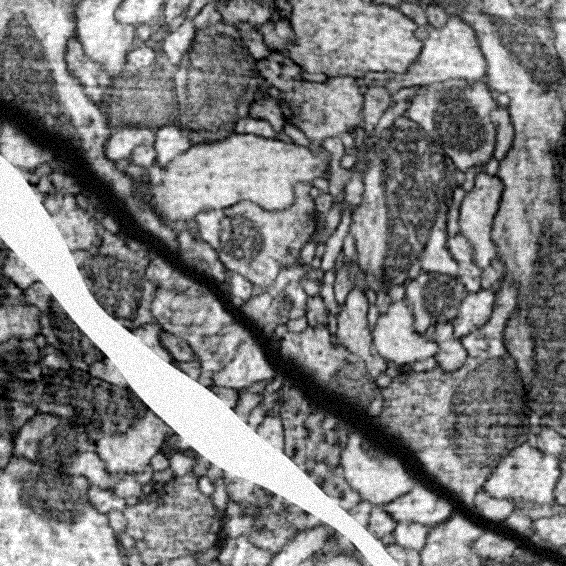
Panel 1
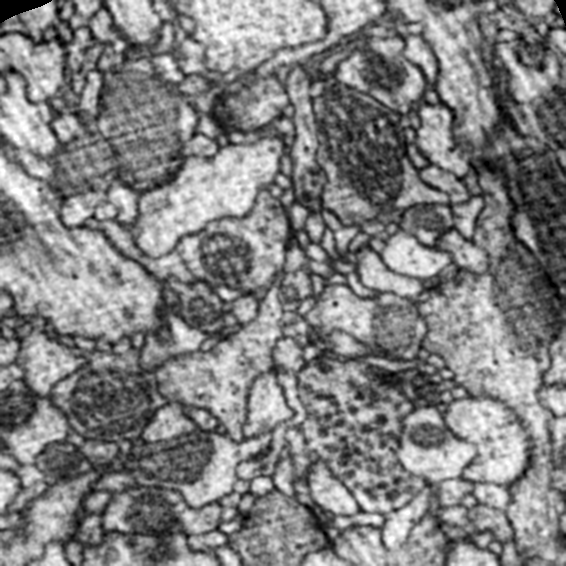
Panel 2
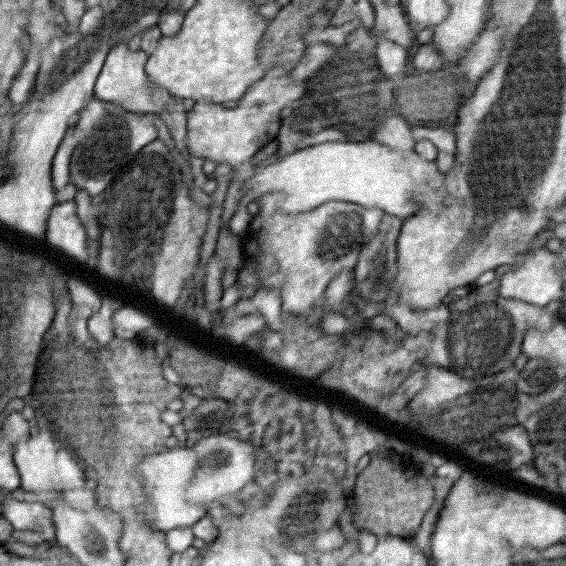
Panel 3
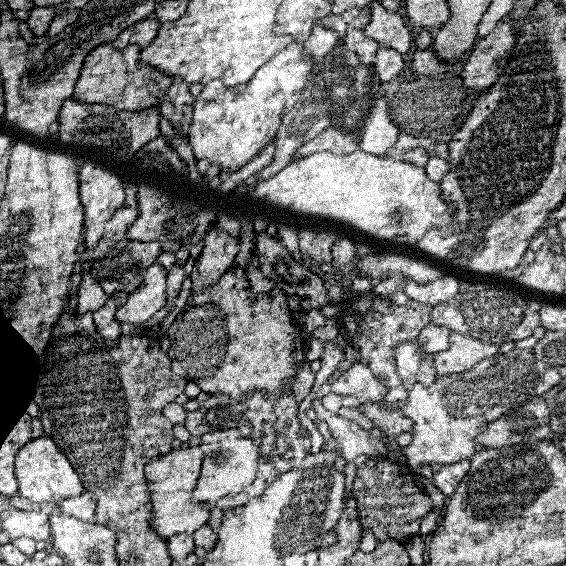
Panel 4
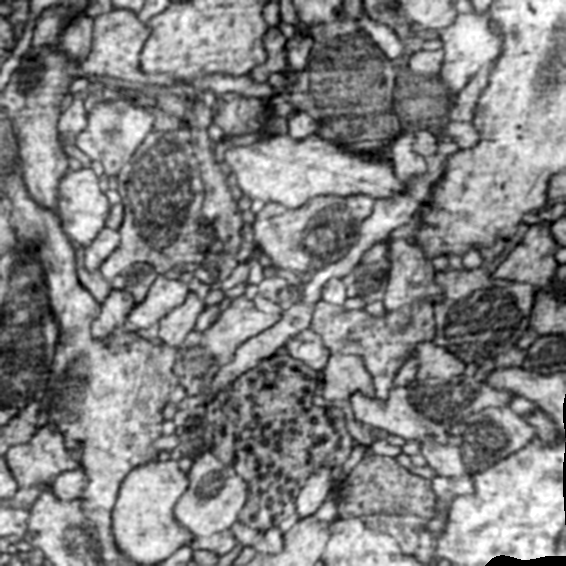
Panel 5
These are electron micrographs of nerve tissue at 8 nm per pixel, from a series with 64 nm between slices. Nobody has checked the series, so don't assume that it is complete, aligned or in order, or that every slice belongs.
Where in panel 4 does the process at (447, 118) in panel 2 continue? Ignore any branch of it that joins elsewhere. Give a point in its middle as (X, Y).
(101, 194)

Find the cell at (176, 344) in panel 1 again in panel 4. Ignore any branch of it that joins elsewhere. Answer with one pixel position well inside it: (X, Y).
(431, 339)

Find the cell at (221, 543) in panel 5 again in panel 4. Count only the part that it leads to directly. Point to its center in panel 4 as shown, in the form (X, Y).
(204, 538)

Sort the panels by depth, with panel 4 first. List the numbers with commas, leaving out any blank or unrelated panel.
4, 3, 1, 2, 5

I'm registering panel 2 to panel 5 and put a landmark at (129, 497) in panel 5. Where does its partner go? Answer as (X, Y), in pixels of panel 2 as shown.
(509, 419)

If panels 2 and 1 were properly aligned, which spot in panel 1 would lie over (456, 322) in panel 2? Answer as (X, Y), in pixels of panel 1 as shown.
(411, 409)

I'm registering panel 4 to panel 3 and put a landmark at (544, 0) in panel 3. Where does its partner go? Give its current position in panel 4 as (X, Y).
(541, 20)

